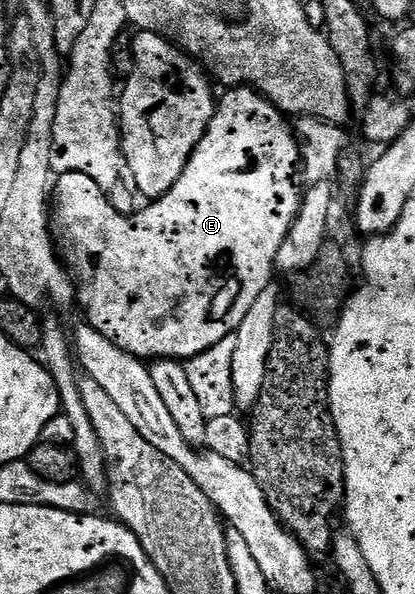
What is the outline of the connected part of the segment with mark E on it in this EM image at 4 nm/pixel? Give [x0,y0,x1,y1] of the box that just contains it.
[51,86,303,362]

